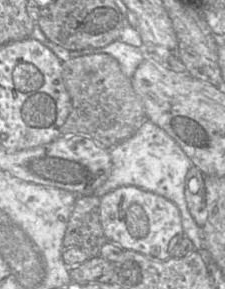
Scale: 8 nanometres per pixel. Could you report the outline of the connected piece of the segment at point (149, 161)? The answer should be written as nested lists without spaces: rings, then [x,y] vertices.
[[[146,119],[137,131],[125,141],[109,150],[111,158],[111,171],[107,180],[95,190],[94,196],[103,195],[122,186],[135,186],[140,189],[158,194],[172,201],[179,209],[184,235],[194,244],[196,250],[203,248],[203,231],[190,214],[185,198],[185,179],[188,171],[193,166],[188,156],[181,147],[159,126]]]

